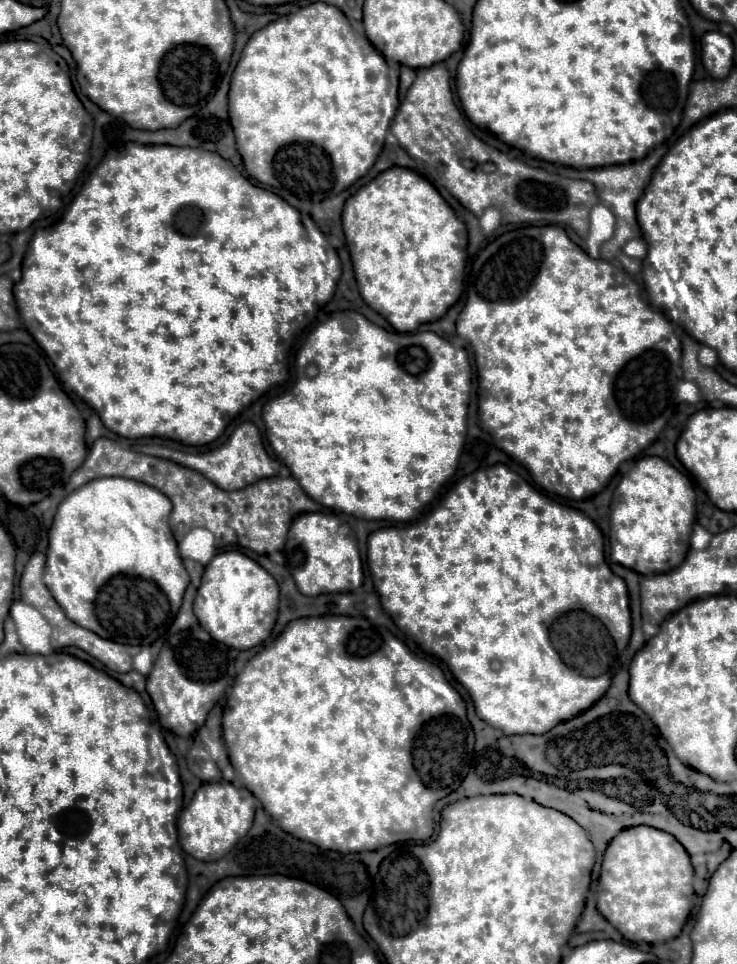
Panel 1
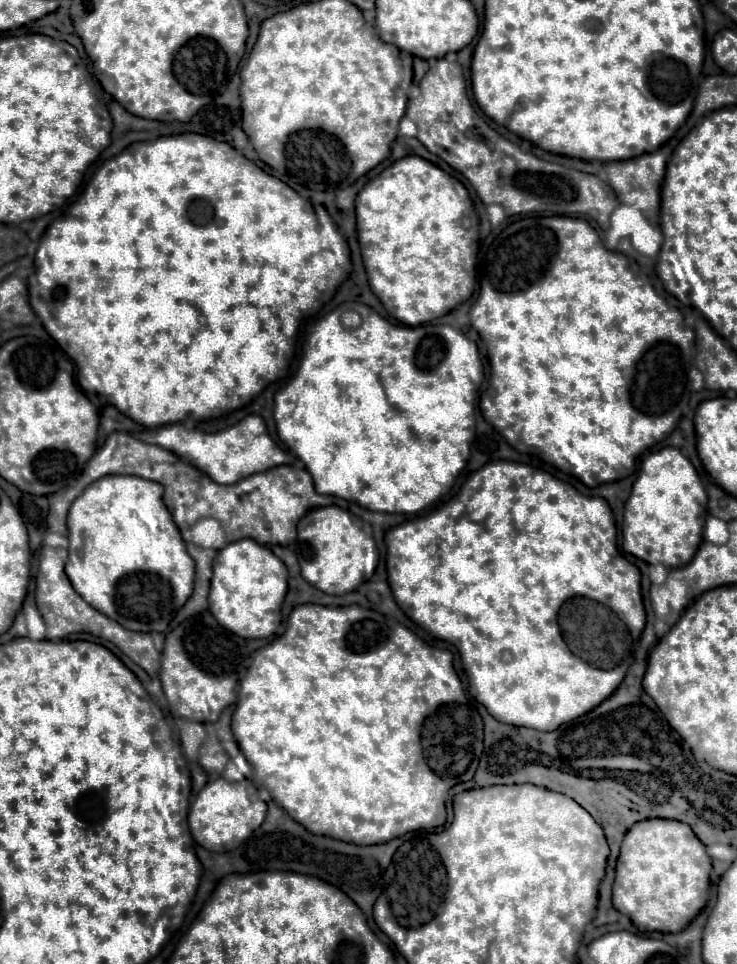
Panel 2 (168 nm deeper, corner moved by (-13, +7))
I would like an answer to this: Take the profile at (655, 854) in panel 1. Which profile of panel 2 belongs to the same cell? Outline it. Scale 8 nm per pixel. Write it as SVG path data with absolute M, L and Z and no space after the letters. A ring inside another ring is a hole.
M641 820L627 834L621 844L617 860L617 876L613 882L613 906L631 918L631 922L643 932L681 932L705 906L711 858L703 854L703 842L695 836L691 826L677 820Z

